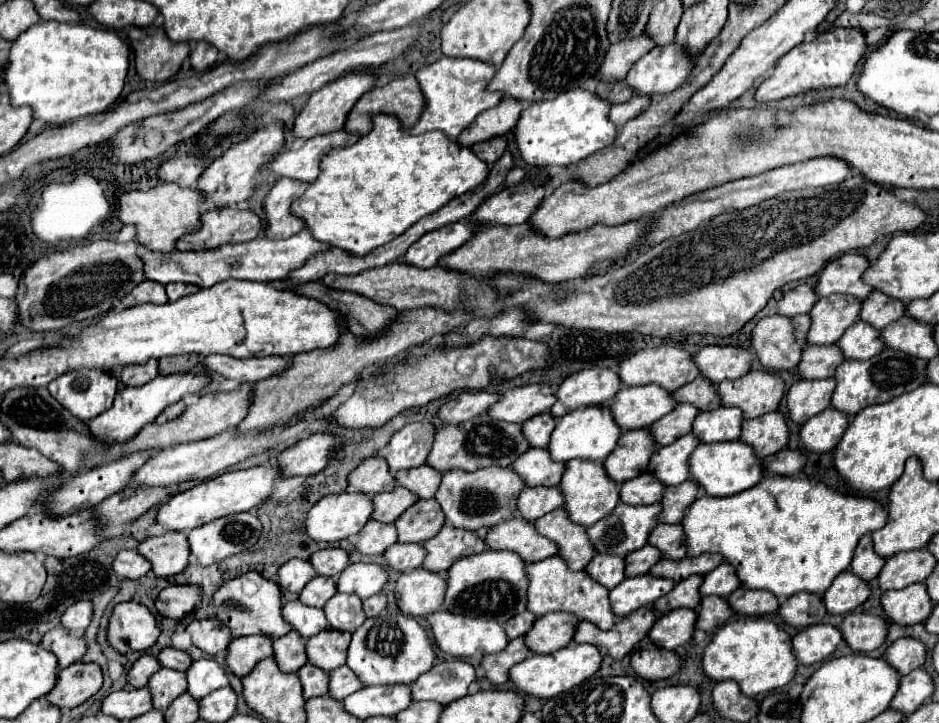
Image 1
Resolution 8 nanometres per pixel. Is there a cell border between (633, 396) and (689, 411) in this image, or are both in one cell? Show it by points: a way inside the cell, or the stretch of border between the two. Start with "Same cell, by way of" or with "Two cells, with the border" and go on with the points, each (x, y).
Two cells, with the border (648, 428), (650, 428), (652, 423), (655, 423), (666, 413), (674, 409), (677, 404)

